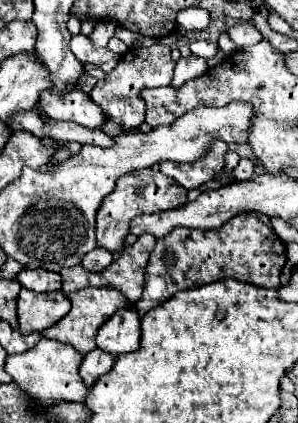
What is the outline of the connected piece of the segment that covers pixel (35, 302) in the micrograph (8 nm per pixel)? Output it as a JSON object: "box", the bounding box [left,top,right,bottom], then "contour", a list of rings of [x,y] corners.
{"box":[17,288,71,334],"contour":[[[27,288],[21,290],[17,298],[17,318],[19,318],[19,330],[23,334],[29,334],[33,330],[41,332],[61,320],[71,308],[69,298],[57,290],[51,294],[37,294]]]}

